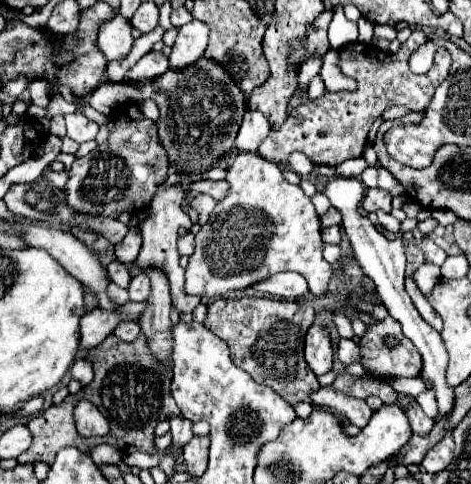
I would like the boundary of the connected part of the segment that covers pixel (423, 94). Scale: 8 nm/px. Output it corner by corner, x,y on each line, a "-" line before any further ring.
415,28
409,40
401,44
397,54
381,52
379,48
361,42
339,50
339,66
345,76
357,82
357,90
335,94
325,92
325,96
321,96
317,102
301,102
279,130
269,132
269,136
259,146
259,154
265,160
273,160
277,164
287,162
287,156
295,150
307,154
313,164
337,166
349,158
359,158
363,154
371,124
381,118
385,108
403,104
411,112
425,112
435,88
447,78
449,70
441,70
441,66
429,70
423,76
409,70
409,56
425,42
427,36
423,30

